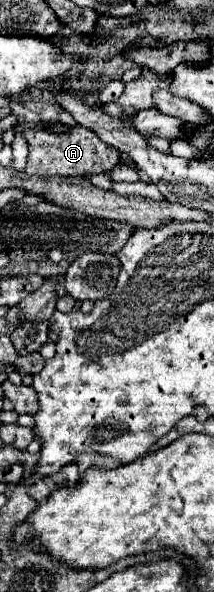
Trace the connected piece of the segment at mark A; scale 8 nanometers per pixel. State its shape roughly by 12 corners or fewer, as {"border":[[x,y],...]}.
{"border":[[90,127],[24,129],[26,175],[80,177],[120,161]]}

